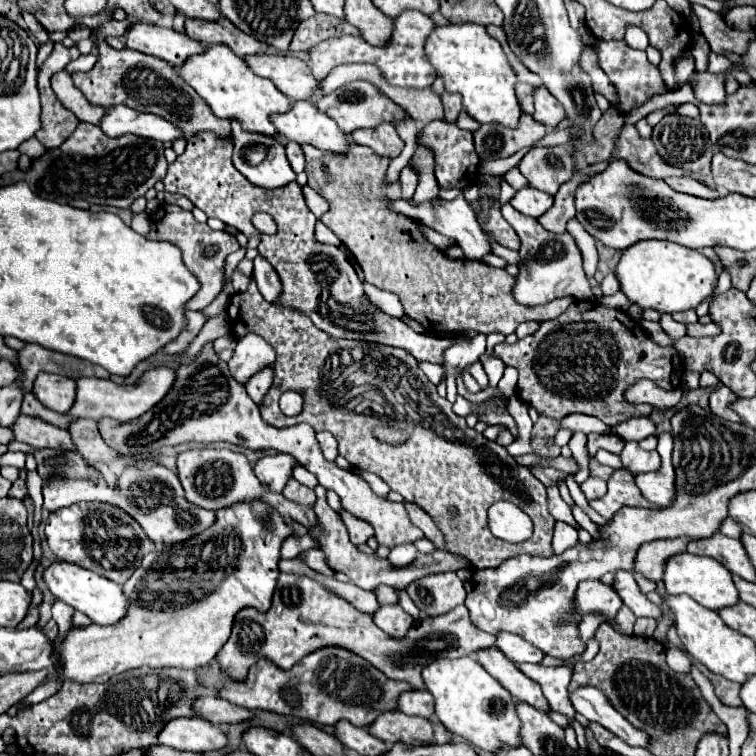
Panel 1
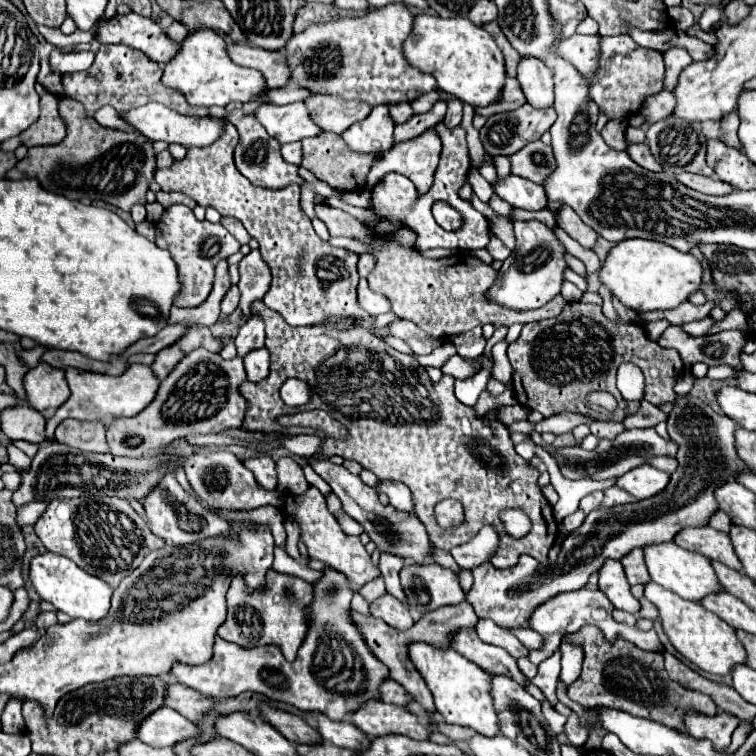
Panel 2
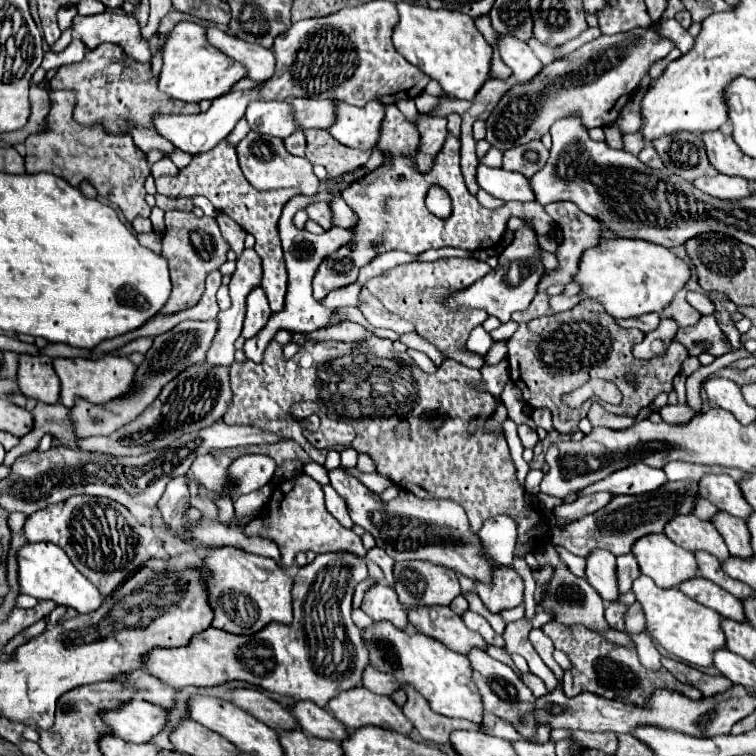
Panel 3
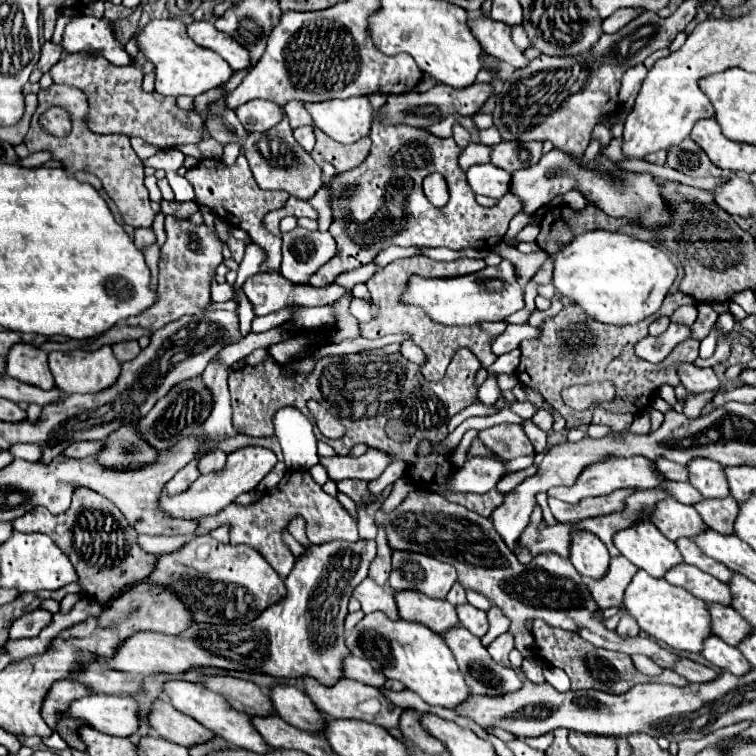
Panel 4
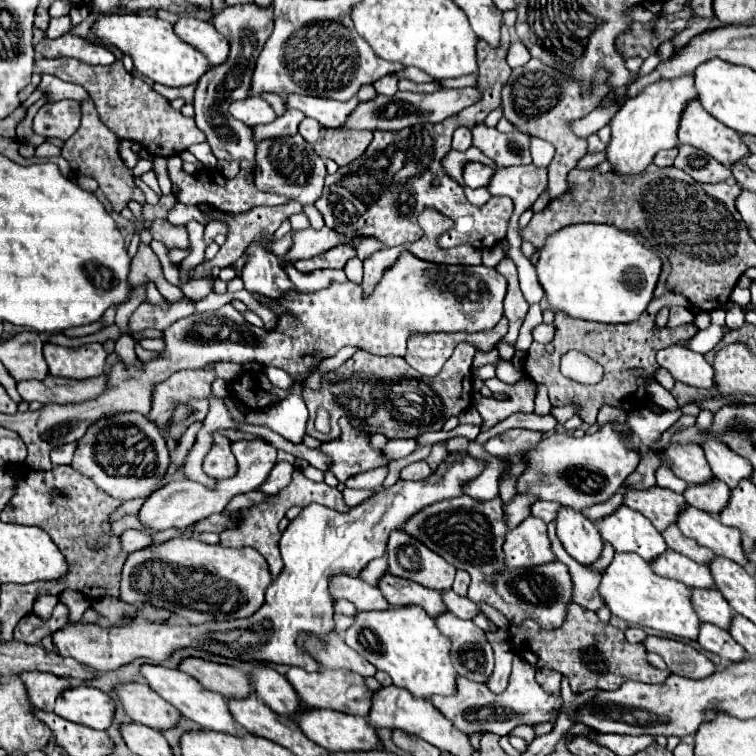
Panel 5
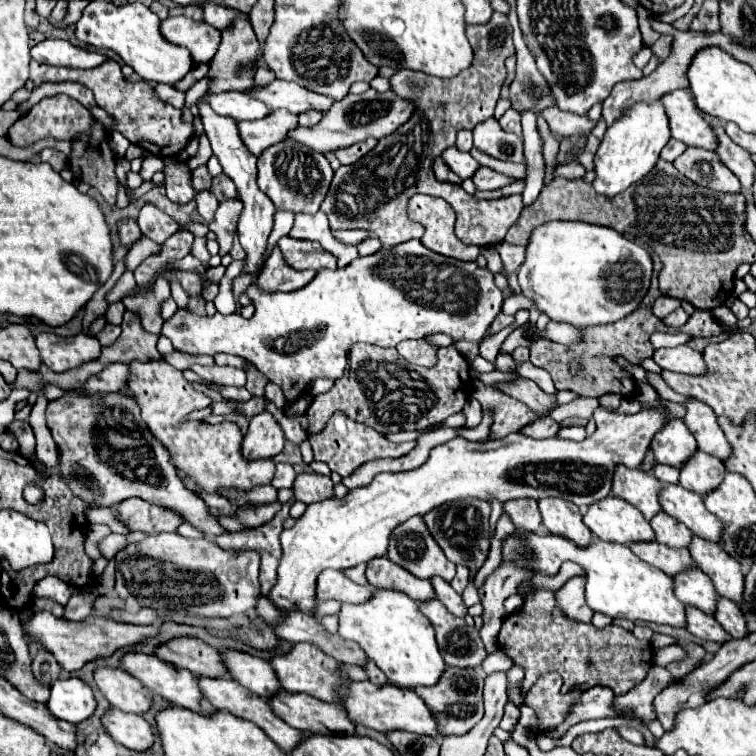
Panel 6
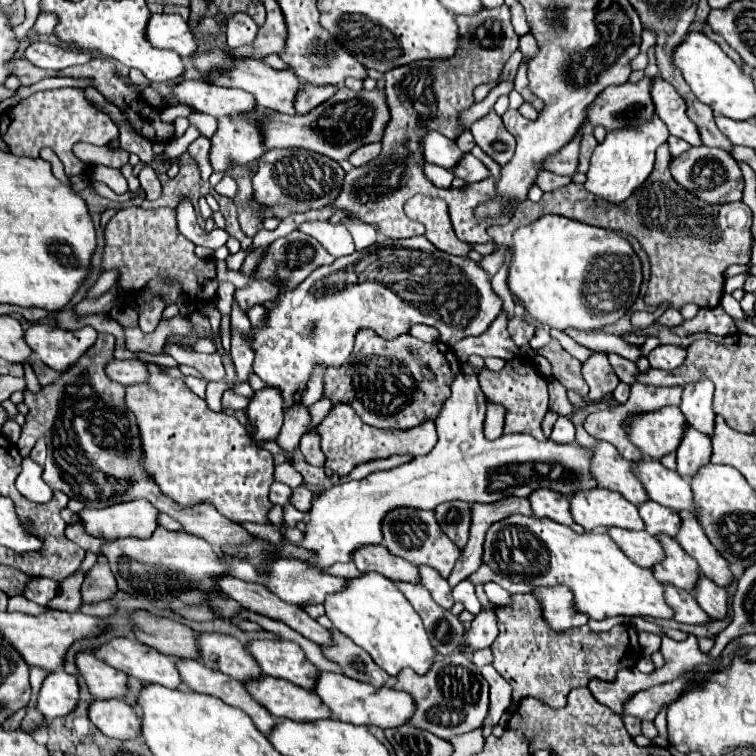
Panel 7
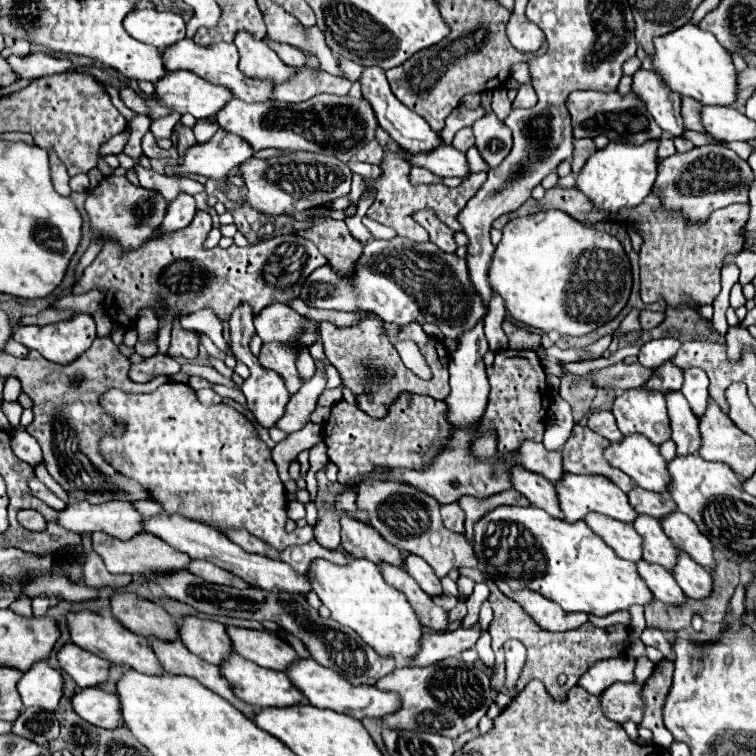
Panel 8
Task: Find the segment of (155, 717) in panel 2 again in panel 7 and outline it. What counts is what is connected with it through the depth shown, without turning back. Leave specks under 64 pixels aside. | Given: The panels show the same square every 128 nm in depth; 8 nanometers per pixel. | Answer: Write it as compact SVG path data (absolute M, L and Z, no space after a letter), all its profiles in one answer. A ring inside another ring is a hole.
M64 670L52 672L42 688L40 688L40 698L38 698L38 710L48 718L60 718L70 714L80 702L80 688L78 680Z

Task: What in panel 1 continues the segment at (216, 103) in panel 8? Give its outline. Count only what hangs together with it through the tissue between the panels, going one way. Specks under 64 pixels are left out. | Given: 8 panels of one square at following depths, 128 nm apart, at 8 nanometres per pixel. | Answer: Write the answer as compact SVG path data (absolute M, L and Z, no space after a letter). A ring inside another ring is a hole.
M296 102L292 112L286 112L286 116L276 116L272 122L276 124L282 138L294 140L298 144L312 144L326 152L348 154L352 144L352 138L342 132L330 116L308 102Z

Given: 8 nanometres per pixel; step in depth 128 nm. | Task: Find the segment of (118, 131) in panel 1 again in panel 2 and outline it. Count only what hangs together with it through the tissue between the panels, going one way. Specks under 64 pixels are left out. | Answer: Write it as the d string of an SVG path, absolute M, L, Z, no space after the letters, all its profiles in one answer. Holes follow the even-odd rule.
M148 102L146 106L140 106L136 110L128 110L128 112L120 112L118 114L126 124L130 124L134 130L138 130L140 134L144 134L146 138L150 138L152 142L156 140L164 140L168 144L182 144L186 148L190 146L208 146L212 144L220 132L222 132L222 118L192 118L192 116L182 116L170 108L166 108L164 104L158 102Z

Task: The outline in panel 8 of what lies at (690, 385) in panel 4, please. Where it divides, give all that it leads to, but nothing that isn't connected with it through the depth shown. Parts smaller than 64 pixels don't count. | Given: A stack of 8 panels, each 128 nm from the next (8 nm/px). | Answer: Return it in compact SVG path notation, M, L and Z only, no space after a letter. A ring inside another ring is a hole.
M660 338L660 340L650 340L642 346L640 350L640 364L646 368L658 368L664 362L672 360L676 352L680 350L680 342L676 338Z

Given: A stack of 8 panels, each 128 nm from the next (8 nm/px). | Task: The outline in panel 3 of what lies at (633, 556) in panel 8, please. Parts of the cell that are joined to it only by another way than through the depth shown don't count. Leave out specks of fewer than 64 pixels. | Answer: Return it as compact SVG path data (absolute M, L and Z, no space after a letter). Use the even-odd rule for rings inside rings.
M706 578L688 580L688 584L682 584L680 590L686 596L690 596L692 600L696 600L698 604L702 604L706 608L712 608L722 618L730 618L730 620L736 620L736 622L746 622L742 602L738 598L734 598L732 594L728 594L726 590L722 590L720 586L716 586L714 582L706 580Z

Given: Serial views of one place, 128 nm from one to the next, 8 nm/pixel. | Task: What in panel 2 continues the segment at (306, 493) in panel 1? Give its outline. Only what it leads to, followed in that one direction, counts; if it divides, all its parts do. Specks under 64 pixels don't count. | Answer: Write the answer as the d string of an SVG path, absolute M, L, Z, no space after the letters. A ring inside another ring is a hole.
M292 458L278 460L278 492L282 494L304 494L308 490L308 482L304 478L302 468Z

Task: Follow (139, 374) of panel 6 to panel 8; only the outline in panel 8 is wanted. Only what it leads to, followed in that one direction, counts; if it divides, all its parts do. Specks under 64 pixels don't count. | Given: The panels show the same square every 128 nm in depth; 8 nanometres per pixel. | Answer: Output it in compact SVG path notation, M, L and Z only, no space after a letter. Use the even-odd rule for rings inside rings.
M166 382L150 394L108 390L100 400L106 412L126 422L126 432L122 438L106 436L100 440L104 458L126 478L140 482L168 514L180 514L218 528L244 528L278 550L284 550L286 546L303 545L314 538L311 525L286 532L288 502L284 484L278 478L276 464L272 462L268 446L258 438L254 426L232 406L202 406L196 398L196 392L188 384L180 382Z

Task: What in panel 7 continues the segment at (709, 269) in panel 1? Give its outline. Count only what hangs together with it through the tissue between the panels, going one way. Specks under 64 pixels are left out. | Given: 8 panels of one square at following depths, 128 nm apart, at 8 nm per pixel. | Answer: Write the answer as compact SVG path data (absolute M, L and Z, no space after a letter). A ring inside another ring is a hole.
M548 214L514 232L508 286L522 300L526 314L544 326L558 330L600 330L618 322L636 302L642 286L642 264L632 244L618 232Z

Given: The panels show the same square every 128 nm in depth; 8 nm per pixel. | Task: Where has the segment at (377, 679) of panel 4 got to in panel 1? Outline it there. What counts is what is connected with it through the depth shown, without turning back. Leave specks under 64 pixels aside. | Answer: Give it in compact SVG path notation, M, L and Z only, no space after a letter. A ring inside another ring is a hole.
M428 690L422 692L404 692L398 700L398 710L408 716L420 716L420 718L434 718L434 698Z

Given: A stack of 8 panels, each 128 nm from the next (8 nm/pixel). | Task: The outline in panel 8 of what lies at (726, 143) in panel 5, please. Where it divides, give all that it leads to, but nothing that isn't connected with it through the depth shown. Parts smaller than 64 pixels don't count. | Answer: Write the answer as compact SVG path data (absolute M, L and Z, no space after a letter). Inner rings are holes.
M638 70L634 74L634 86L632 92L636 92L648 112L654 116L656 124L668 132L672 138L682 136L686 132L686 126L682 122L680 116L680 94L672 92L668 86L664 86L664 82L660 80L660 76L652 70Z

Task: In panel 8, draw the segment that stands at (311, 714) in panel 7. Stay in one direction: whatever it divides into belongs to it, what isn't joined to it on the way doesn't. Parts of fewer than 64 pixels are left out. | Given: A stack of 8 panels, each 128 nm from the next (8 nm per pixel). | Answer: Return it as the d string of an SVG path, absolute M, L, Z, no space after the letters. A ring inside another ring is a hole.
M232 656L228 664L224 664L222 674L226 680L230 680L232 690L240 700L246 704L256 706L258 710L262 708L286 708L286 706L296 706L296 704L306 704L306 696L288 680L288 676L282 672L268 672L268 668L256 668L250 660L244 660L242 656Z

